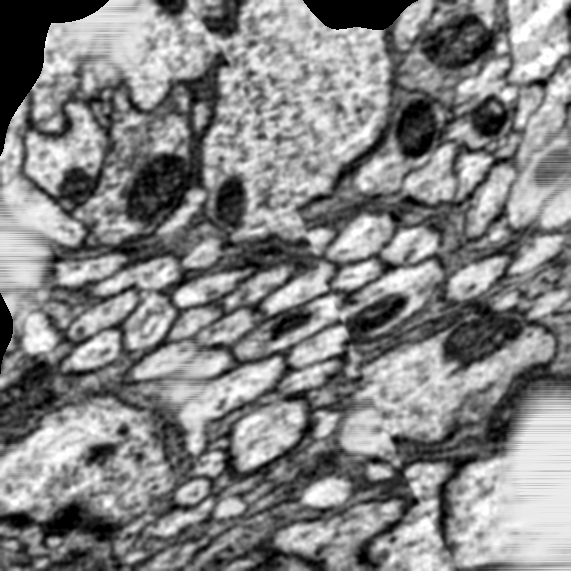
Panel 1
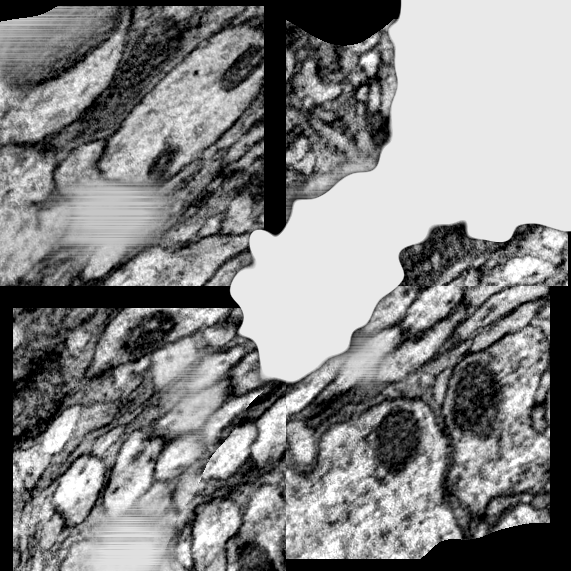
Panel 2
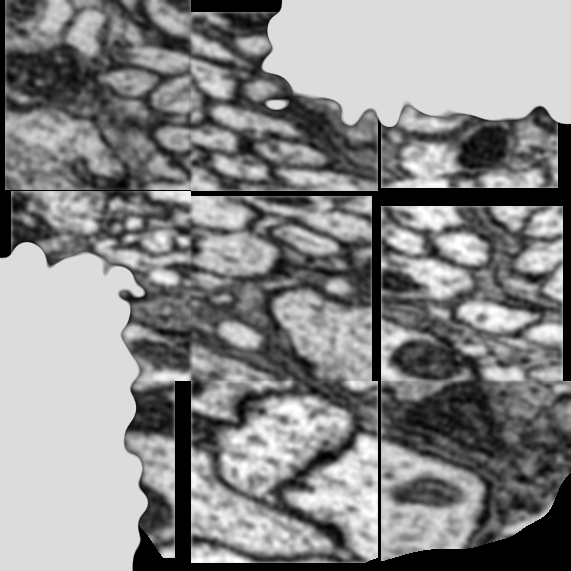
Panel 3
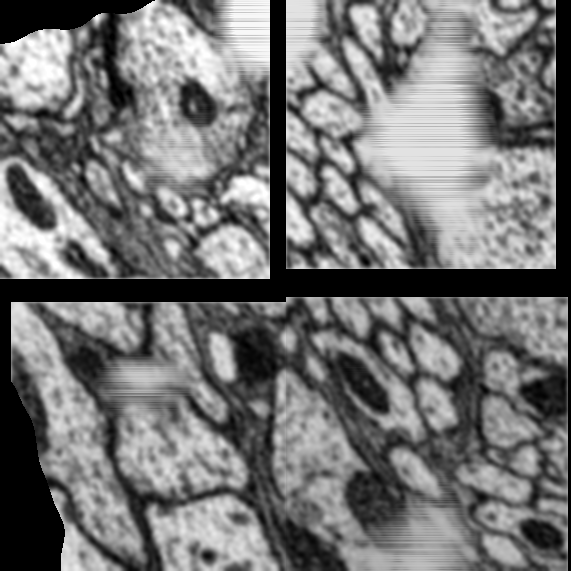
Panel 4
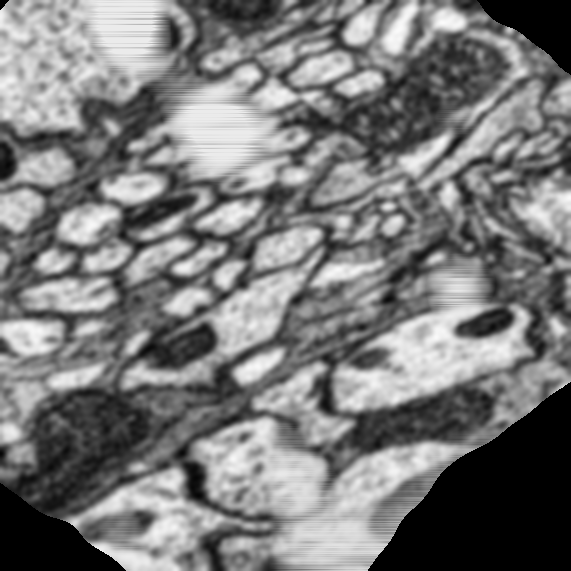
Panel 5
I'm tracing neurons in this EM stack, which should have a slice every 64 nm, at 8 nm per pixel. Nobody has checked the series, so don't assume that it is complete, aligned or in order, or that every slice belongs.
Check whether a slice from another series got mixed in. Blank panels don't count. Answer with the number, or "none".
none

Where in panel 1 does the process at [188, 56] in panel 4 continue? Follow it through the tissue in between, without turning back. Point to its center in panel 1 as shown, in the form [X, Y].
[102, 459]

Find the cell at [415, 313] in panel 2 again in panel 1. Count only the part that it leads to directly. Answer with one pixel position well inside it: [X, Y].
[109, 313]

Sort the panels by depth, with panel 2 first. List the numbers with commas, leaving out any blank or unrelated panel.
2, 5, 3, 1, 4

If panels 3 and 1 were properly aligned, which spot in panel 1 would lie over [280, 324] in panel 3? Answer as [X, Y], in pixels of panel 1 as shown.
[357, 453]

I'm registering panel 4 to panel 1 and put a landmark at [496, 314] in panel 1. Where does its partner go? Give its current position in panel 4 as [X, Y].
[394, 511]

